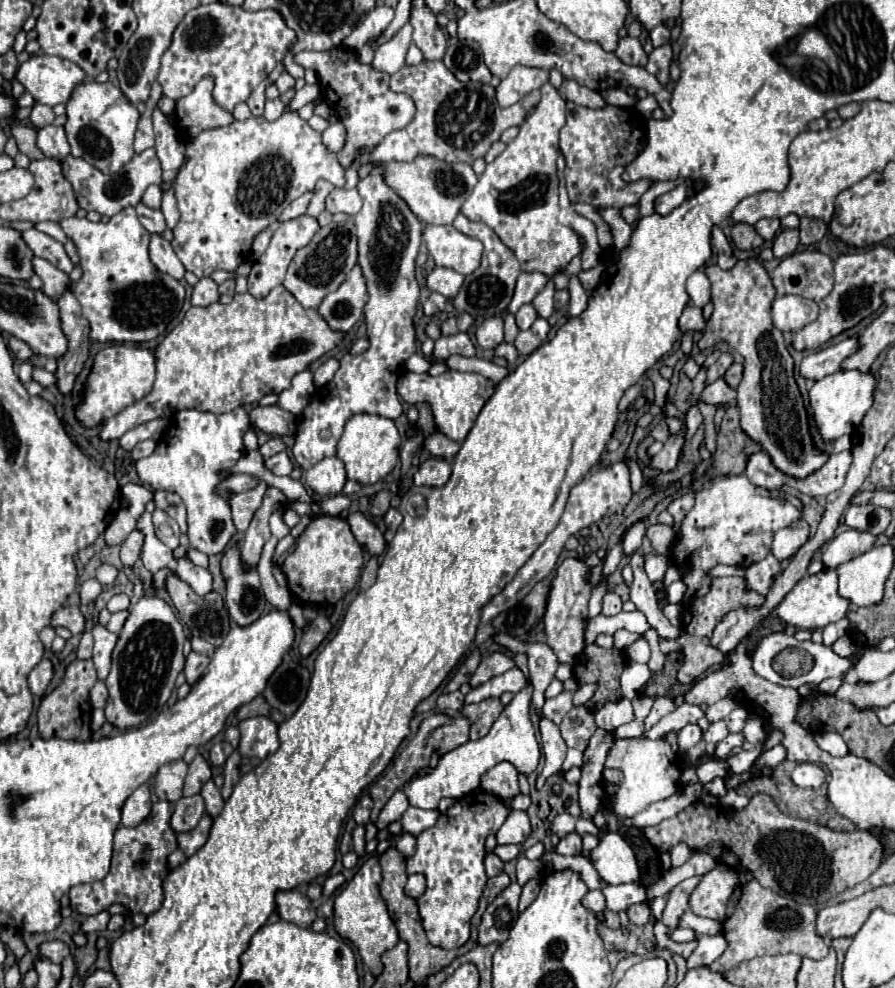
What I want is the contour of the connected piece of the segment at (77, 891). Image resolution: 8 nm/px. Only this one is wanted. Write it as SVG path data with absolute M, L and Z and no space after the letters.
M155 802L149 818L135 828L119 826L115 832L115 846L113 846L113 860L109 874L91 884L77 884L69 890L71 908L83 916L99 914L107 910L111 904L123 904L133 914L153 914L163 902L163 878L167 876L167 856L177 850L177 834L171 828L171 802Z

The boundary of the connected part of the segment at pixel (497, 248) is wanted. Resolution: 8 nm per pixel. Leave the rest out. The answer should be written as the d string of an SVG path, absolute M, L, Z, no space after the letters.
M463 214L457 216L457 220L453 222L453 226L457 230L461 230L463 234L471 236L471 238L477 238L483 242L485 246L485 252L483 252L483 260L481 260L481 266L465 276L465 282L459 290L459 294L455 296L453 304L457 310L461 312L469 312L471 316L479 316L479 318L489 318L489 316L499 316L507 310L509 302L511 302L511 296L513 296L513 288L515 288L515 280L521 272L521 266L517 262L517 258L513 256L513 252L497 238L497 234L487 226L487 224L481 224L481 222L473 222L469 218L465 218Z

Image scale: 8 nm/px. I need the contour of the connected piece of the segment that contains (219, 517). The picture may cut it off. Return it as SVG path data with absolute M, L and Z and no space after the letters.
M235 408L233 412L227 412L227 414L211 414L211 412L199 412L199 410L181 410L181 412L173 414L171 426L169 426L167 434L157 442L155 452L135 463L139 478L145 484L149 484L153 490L171 490L171 492L177 492L183 498L183 502L187 506L189 546L199 550L199 552L205 552L207 556L215 556L215 554L223 552L227 548L229 540L235 534L235 524L231 520L231 506L229 506L231 492L217 494L215 488L227 476L225 470L229 470L245 454L243 434L249 428L251 428L251 422L249 422L249 414L247 414L245 408Z

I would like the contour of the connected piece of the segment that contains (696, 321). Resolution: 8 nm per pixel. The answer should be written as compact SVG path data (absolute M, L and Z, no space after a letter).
M687 306L679 318L679 328L681 332L697 332L697 330L703 330L705 328L705 320L703 320L703 314L701 314L701 308L697 306Z

